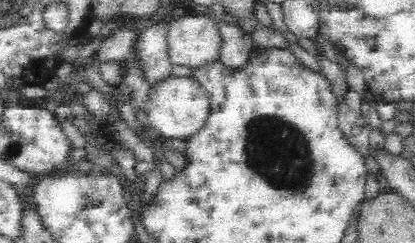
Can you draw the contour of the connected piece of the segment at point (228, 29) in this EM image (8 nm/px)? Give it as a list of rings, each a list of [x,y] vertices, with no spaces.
[[[217,24],[222,34],[219,60],[230,70],[245,68],[251,53],[256,51],[250,34],[246,34],[234,24]]]

